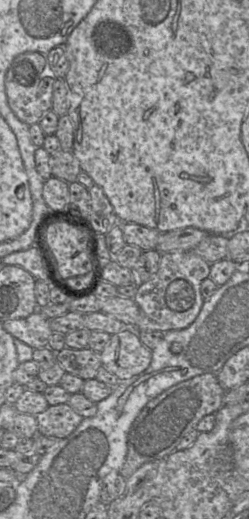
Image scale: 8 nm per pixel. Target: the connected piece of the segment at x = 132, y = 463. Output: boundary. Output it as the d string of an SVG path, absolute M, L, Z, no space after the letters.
M205 373L180 382L150 400L131 425L127 454L119 475L127 479L143 464L163 459L175 452L180 441L196 429L203 417L215 414L224 405L225 393L217 375Z

